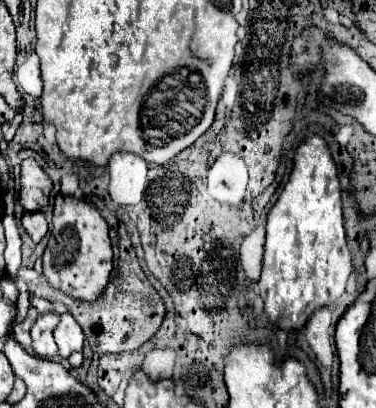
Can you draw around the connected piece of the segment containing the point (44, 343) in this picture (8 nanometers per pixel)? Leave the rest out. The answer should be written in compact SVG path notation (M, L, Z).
M44 314L38 316L36 324L32 326L32 350L40 358L54 358L58 354L56 342L52 338L52 330L58 324L58 316Z

